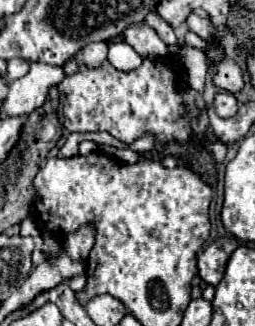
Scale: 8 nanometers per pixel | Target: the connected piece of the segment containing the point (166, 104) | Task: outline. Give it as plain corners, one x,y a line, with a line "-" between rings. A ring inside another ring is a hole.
145,59
143,65
135,71
123,73
117,71
109,61
105,61
101,67
97,69
87,69
83,65
79,65
79,71
71,77
65,77
57,89
65,95
65,103
63,103
63,125
67,131
107,131
111,133
115,139
119,139
125,145
131,145
133,141
141,139
143,135
153,135
155,139
155,147
163,149
167,143
187,143
193,135
191,123
193,119
199,117
199,99
201,95
187,87
177,95
177,73
169,73
169,65
163,61
149,61

